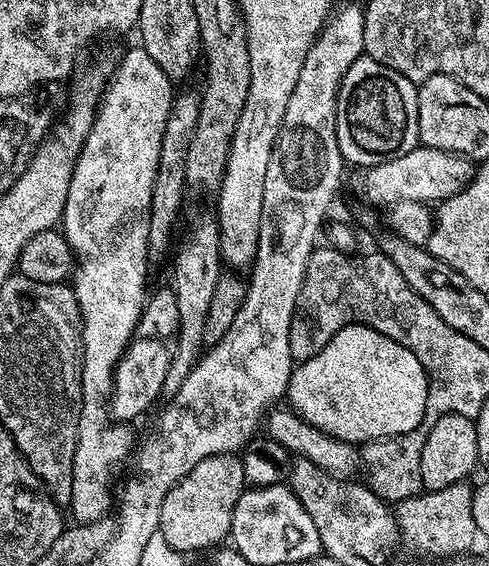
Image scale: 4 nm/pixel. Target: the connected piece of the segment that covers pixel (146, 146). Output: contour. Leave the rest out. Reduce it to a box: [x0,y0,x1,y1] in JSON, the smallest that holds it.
[60,46,175,524]

